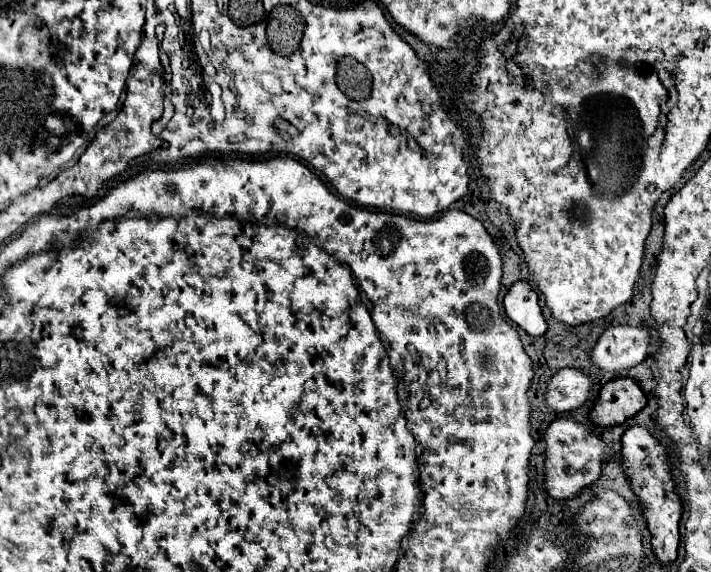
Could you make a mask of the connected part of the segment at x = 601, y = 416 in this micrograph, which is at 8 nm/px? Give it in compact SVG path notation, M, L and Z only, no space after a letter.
M620 376L602 386L590 418L598 426L614 426L638 414L644 406L646 394L638 382L630 376Z

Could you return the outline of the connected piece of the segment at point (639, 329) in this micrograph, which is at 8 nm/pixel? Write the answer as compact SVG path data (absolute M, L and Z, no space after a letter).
M640 324L608 326L592 350L592 362L614 374L622 374L640 364L650 352L652 336Z

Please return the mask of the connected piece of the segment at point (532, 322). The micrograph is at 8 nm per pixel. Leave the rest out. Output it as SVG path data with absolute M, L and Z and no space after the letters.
M516 282L504 296L504 312L530 336L542 336L548 328L542 308L538 304L538 294L528 282Z

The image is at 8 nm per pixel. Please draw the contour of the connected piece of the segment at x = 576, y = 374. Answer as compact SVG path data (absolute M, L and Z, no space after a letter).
M562 368L548 384L546 402L556 412L570 412L584 406L590 398L592 378L576 368Z

